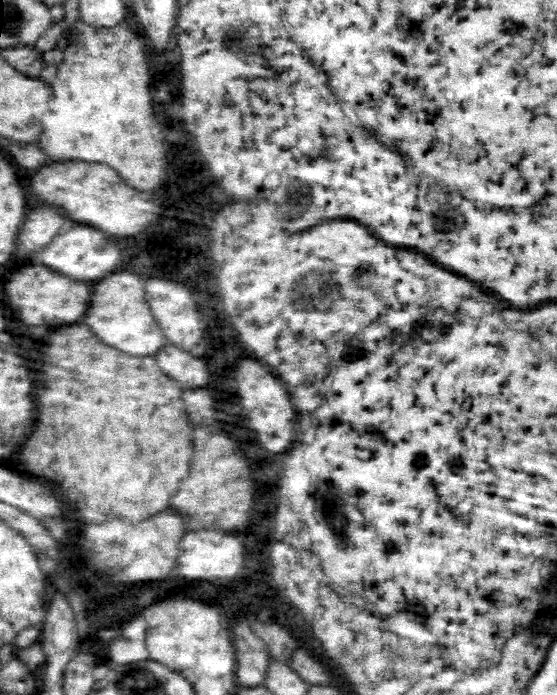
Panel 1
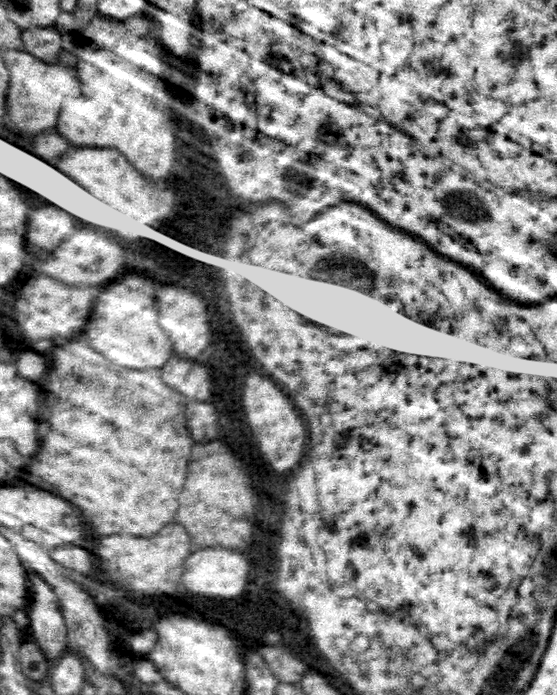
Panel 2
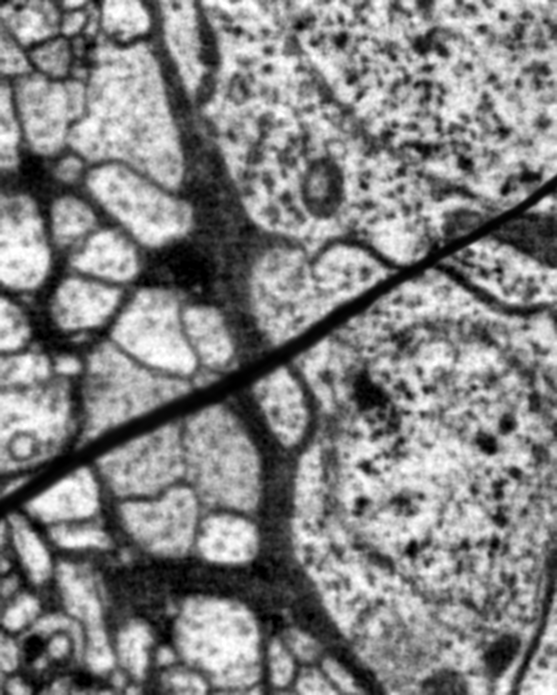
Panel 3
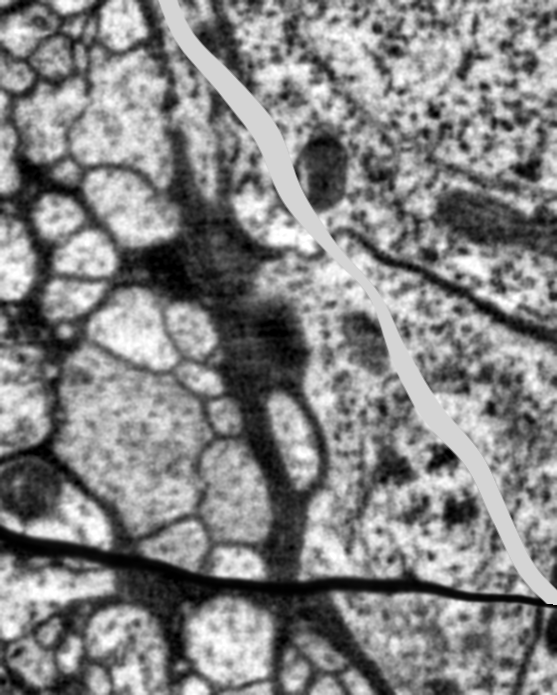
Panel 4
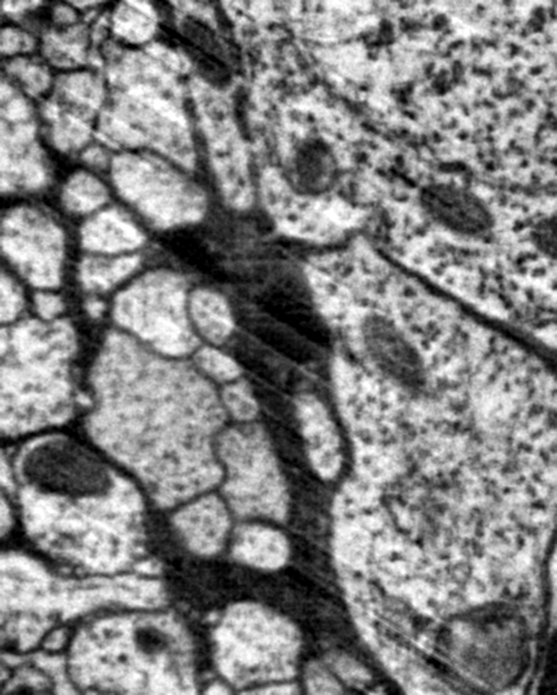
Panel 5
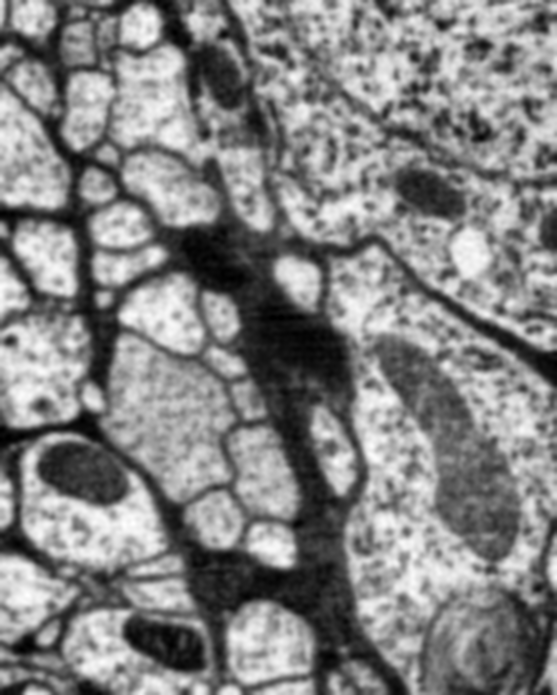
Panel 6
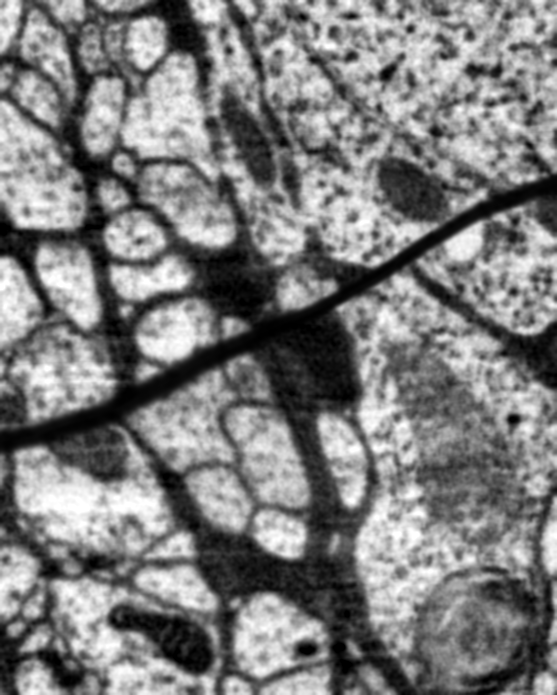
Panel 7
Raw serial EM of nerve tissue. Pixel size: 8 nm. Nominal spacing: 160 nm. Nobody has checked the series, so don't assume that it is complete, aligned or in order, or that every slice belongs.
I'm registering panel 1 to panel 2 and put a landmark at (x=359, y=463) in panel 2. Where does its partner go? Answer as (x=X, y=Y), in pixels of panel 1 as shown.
(x=362, y=454)

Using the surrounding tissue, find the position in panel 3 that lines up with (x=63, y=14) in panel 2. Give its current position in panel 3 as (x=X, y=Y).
(x=60, y=31)

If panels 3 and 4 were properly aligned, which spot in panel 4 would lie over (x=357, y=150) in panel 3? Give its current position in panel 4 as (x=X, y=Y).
(x=358, y=139)

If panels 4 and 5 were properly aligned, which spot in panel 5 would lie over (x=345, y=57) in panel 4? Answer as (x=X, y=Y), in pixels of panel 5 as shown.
(x=333, y=61)

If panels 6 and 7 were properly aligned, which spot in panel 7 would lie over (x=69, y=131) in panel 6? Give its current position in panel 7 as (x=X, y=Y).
(x=73, y=140)

